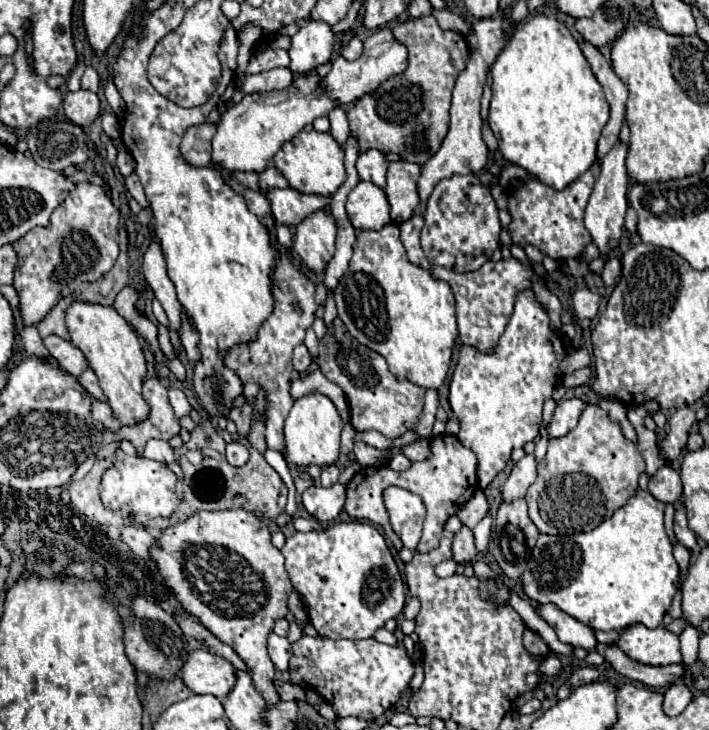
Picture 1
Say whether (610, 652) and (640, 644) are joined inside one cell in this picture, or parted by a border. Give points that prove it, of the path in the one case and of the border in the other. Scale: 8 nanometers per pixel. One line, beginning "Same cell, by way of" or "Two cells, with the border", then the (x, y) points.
Two cells, with the border (617, 644), (621, 651), (624, 651), (631, 659), (634, 659), (639, 663), (644, 663), (647, 665), (681, 664)

